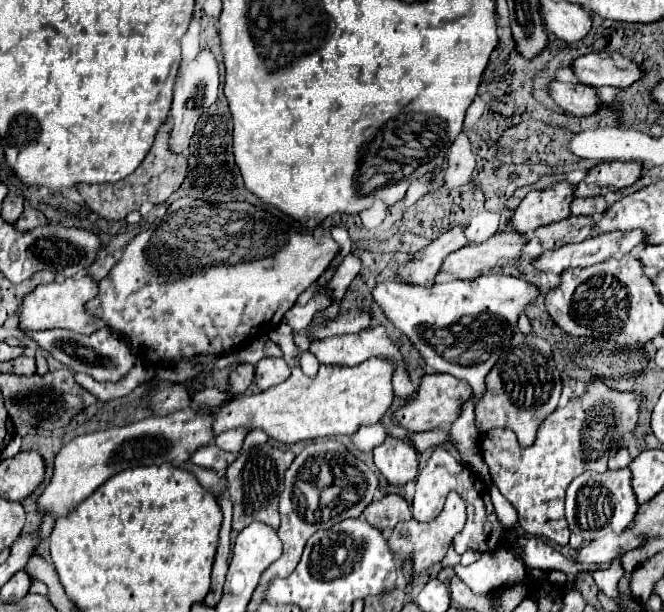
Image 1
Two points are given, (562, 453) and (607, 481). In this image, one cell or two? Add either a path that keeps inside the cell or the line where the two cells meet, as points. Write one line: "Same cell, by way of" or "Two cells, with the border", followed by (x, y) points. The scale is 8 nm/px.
Two cells, with the border (571, 534), (565, 517), (565, 493), (570, 482), (588, 470), (602, 473), (609, 469)

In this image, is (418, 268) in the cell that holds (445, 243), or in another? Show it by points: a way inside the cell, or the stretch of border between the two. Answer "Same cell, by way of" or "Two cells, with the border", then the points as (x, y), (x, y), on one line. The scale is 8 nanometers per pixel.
Same cell, by way of (430, 255)

